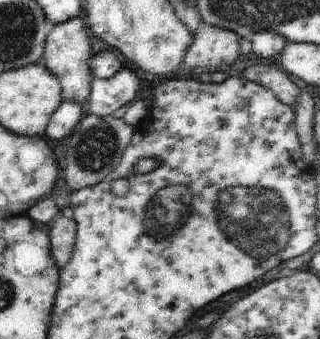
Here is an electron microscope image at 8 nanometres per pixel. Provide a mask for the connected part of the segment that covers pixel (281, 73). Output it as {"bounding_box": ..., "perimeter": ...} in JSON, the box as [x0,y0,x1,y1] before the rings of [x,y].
{"bounding_box":[243,65,301,106],"perimeter":[[[251,65],[243,74],[248,80],[263,83],[275,91],[278,99],[285,104],[296,106],[301,95],[301,84],[287,74],[280,66]]]}

